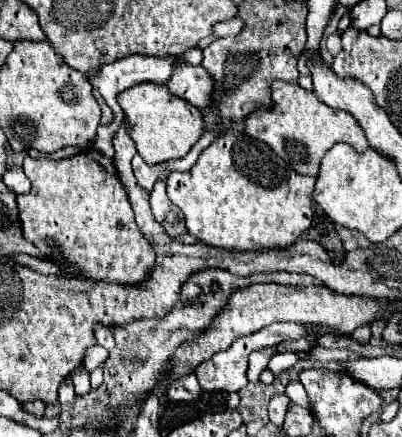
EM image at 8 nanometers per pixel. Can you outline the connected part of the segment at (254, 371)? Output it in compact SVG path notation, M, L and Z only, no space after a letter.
M262 349L262 351L254 351L254 353L250 355L248 373L246 373L250 383L258 383L258 381L260 381L260 373L262 373L262 369L266 369L266 365L268 365L268 361L272 359L274 353L276 353L274 349Z

